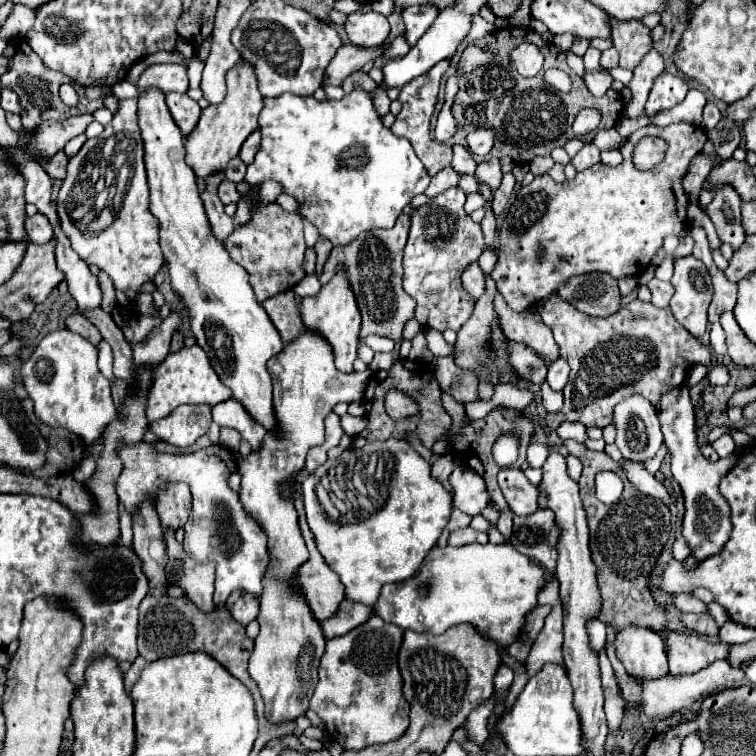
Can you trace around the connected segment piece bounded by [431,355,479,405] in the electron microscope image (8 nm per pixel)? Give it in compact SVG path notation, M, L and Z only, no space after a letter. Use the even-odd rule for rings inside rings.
M437 357L431 361L431 371L439 381L441 389L451 393L457 403L477 401L477 375L473 371L465 371L455 365L453 357Z

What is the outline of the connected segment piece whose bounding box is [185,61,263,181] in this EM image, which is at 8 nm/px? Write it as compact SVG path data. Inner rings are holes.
M239 61L227 71L227 97L219 105L209 105L201 111L199 123L185 137L187 157L185 161L193 167L199 181L205 181L209 175L219 173L227 167L227 163L237 157L243 141L257 129L257 117L261 113L263 97L257 89L257 77L253 77L253 69Z

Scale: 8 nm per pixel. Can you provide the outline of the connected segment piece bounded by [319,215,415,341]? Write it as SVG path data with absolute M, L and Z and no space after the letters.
M401 215L393 229L373 229L369 233L361 233L361 237L357 237L353 243L345 247L333 247L325 263L323 275L319 277L323 285L331 281L331 277L337 273L339 267L347 269L347 281L357 299L357 307L363 315L359 337L377 333L399 341L403 337L405 323L413 319L415 301L401 287L401 279L403 279L401 259L407 243L407 233L409 233L409 215Z

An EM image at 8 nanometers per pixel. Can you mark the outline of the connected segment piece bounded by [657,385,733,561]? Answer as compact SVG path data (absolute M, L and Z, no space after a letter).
M685 385L681 389L671 389L669 393L665 393L665 397L661 397L661 403L657 405L657 411L665 443L671 453L671 473L673 479L681 485L685 499L683 537L691 549L691 557L703 561L711 555L717 555L731 537L731 507L719 493L719 481L733 467L733 457L729 455L727 459L711 463L701 455L695 435L695 411L691 405L689 389Z

